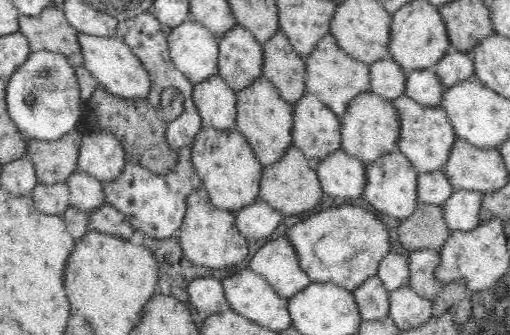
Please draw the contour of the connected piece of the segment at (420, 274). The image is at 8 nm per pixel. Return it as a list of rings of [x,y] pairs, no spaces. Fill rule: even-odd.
[[[412,250],[408,258],[410,288],[420,297],[434,300],[445,286],[435,275],[440,261],[440,252],[435,250]]]

